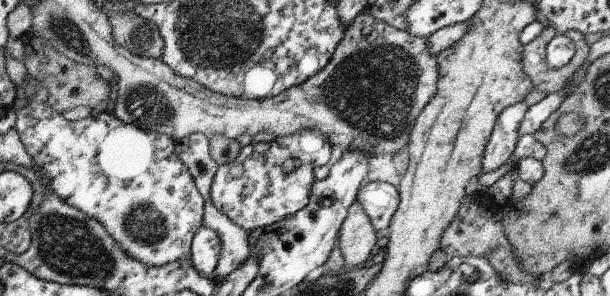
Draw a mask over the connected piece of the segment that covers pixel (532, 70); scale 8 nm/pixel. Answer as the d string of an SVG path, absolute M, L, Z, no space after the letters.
M546 26L544 31L534 41L525 45L522 56L523 70L530 77L535 89L544 91L547 95L565 87L566 82L573 77L576 70L583 65L589 54L584 34L570 30L565 33L575 43L574 57L560 69L552 69L546 63L546 46L554 38L556 30Z

